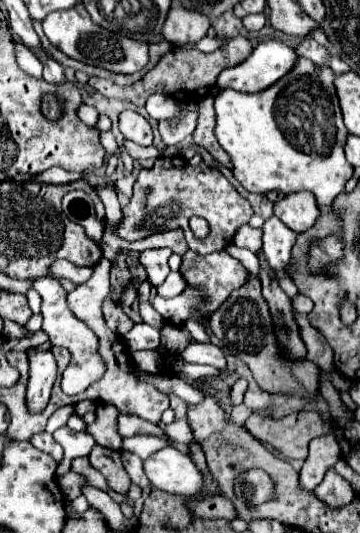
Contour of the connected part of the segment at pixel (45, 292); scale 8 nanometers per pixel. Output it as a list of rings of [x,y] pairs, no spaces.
[[[52,277],[36,279],[32,289],[36,289],[42,298],[42,315],[44,315],[42,329],[48,333],[50,343],[56,345],[56,347],[66,347],[72,353],[72,361],[66,367],[66,371],[62,373],[62,391],[68,393],[68,395],[78,395],[86,387],[90,387],[94,381],[98,381],[104,375],[104,371],[106,371],[104,361],[96,353],[98,351],[98,337],[84,321],[80,321],[70,311],[68,303],[66,303],[66,291],[56,279],[52,279]]]

